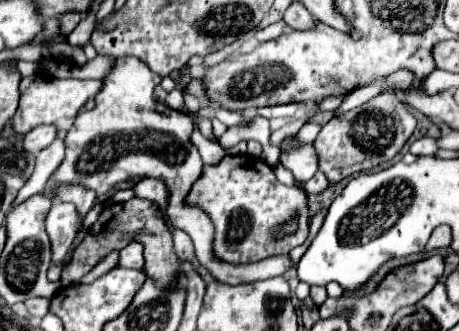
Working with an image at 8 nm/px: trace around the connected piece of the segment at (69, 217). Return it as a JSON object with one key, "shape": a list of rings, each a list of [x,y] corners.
{"shape":[[[56,202],[50,208],[50,212],[46,216],[46,232],[52,242],[52,266],[48,270],[50,281],[59,281],[62,272],[60,262],[64,260],[64,256],[80,228],[82,228],[82,218],[78,216],[78,210],[74,204]]]}

